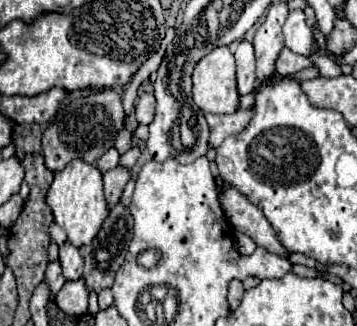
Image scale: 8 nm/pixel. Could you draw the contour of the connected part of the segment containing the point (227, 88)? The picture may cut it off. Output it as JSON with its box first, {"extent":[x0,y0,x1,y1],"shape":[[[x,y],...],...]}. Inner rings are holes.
{"extent":[192,46,238,114],"shape":[[[228,46],[206,54],[192,72],[192,96],[202,112],[232,114],[238,108],[234,56]]]}

